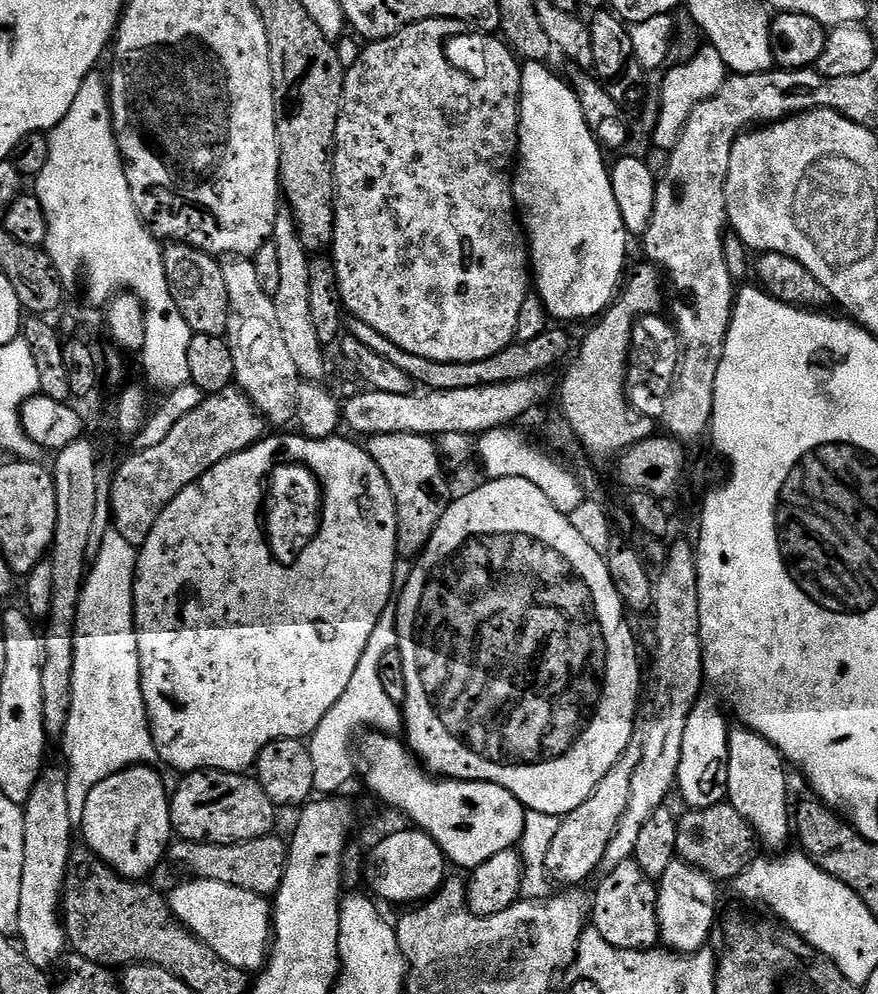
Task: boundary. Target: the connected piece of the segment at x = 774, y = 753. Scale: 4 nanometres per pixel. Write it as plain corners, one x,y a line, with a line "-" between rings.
736,726
728,733
728,778
726,781
726,800
734,810
756,831
757,841
776,854
787,849
790,840
790,804
788,808
788,776
784,773
786,761
776,747
756,732
743,726

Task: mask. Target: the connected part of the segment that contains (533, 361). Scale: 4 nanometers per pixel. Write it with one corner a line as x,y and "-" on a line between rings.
351,319
346,326
347,333
357,338
362,345
369,347
374,354
389,359
394,366
400,367
412,378
415,385
429,391
438,390
464,390
484,388
487,385
508,384
511,381
528,380
532,376
543,375
550,372
560,360
568,354
571,355
570,338
562,330
549,328
538,338
521,344
513,342
490,358
472,363
442,363
434,362
433,359
421,358
418,355
404,351
400,346
394,345
390,339
380,334
374,327
369,326
361,320

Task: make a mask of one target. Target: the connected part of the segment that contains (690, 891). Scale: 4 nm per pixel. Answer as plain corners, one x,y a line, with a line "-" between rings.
677,858
670,862
666,874
658,881
656,905
660,923
660,944
677,954
699,952
709,943
712,927
716,924
717,881
702,870

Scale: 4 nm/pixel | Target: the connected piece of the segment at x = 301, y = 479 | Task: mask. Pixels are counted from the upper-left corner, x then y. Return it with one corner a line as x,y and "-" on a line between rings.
295,462
281,463
272,469
266,488
266,539
279,564
295,565
300,555
320,532
322,489
310,468

